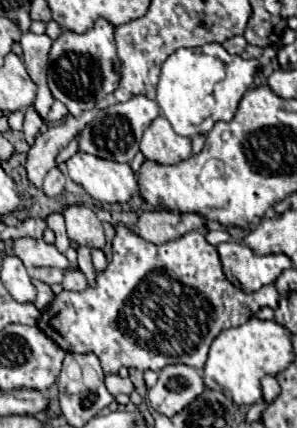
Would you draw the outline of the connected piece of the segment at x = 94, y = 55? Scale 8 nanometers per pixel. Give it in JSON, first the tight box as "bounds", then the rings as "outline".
{"bounds":[49,19,119,117],"outline":[[[99,19],[87,33],[63,31],[49,53],[49,89],[57,101],[61,101],[71,115],[79,117],[83,111],[91,111],[97,101],[113,93],[119,85],[119,57],[115,47],[115,27],[107,19]]]}

